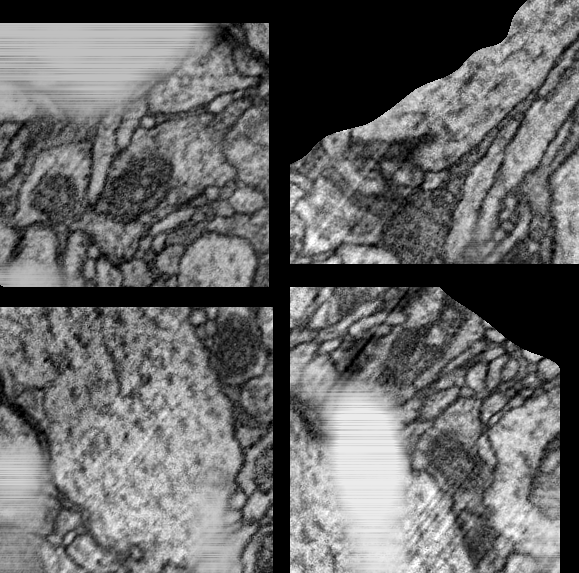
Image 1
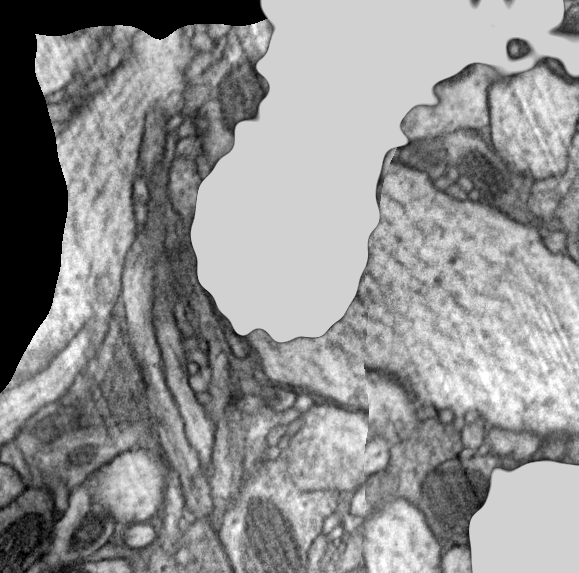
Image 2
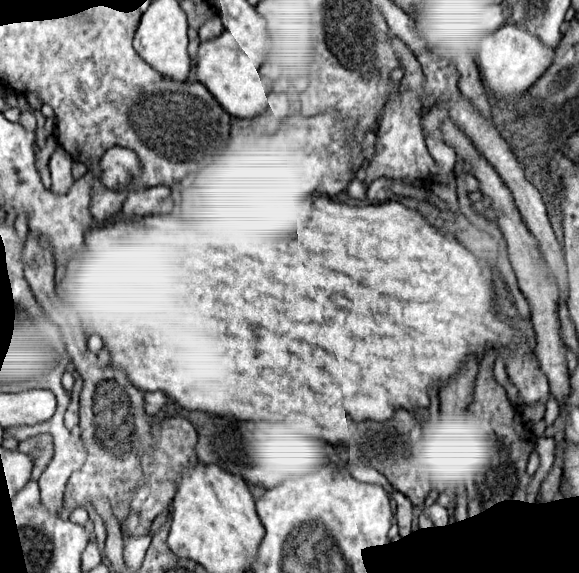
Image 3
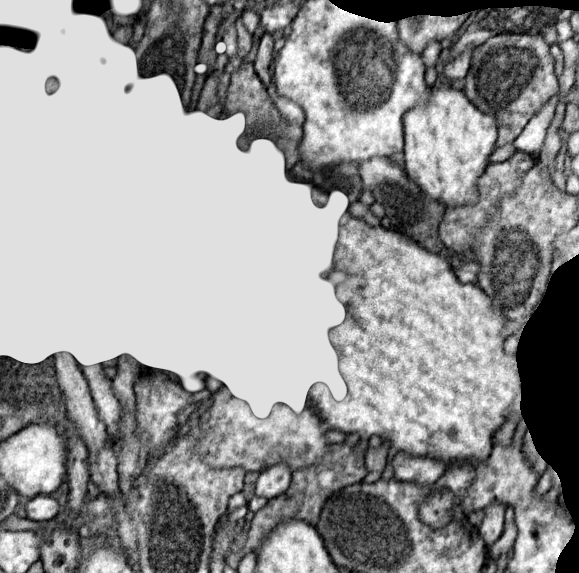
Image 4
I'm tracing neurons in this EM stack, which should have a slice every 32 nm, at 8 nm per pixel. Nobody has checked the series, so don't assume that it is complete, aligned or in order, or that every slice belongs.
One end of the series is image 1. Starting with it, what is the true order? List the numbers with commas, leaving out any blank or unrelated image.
1, 3, 4, 2

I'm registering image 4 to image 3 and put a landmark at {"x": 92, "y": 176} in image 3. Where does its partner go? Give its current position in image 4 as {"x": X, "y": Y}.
{"x": 465, "y": 507}

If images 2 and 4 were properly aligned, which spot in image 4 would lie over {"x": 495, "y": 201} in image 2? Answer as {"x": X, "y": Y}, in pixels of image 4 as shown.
{"x": 407, "y": 228}

